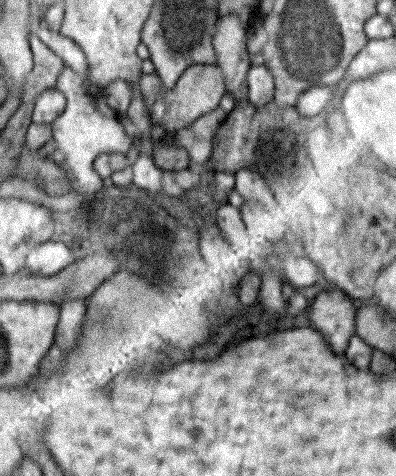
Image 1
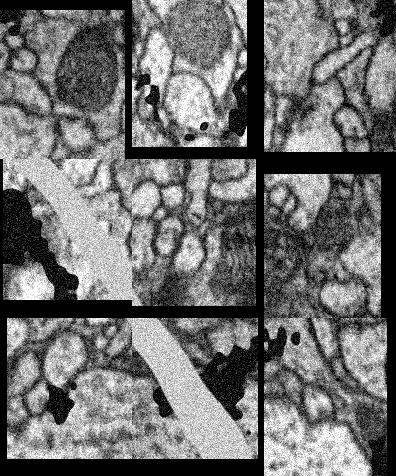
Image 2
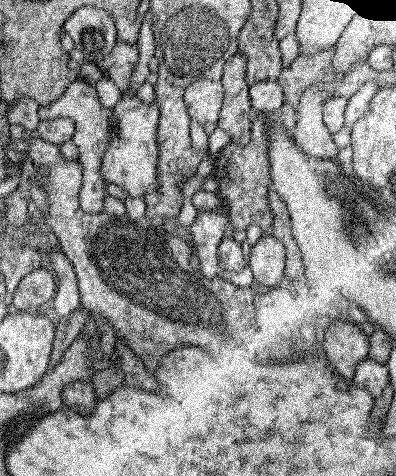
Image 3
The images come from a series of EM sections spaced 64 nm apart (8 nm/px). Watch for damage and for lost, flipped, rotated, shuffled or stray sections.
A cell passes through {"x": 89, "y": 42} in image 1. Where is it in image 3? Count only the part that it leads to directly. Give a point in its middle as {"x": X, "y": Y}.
{"x": 120, "y": 65}

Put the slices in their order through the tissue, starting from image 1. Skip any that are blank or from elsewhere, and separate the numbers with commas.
1, 2, 3

